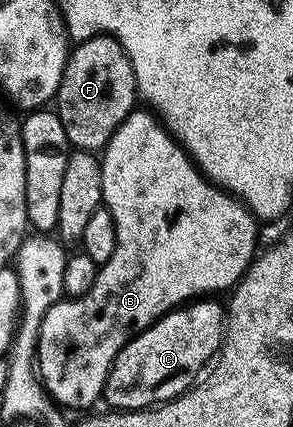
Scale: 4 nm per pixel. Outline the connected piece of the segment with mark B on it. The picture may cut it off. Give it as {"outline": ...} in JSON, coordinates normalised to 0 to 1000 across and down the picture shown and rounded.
{"outline":[[[515,260],[447,265],[430,279],[430,288],[416,288],[416,297],[403,297],[403,307],[389,316],[389,326],[375,326],[365,349],[352,351],[348,384],[355,398],[348,410],[352,478],[389,504],[389,522],[403,532],[403,578],[389,588],[389,607],[375,607],[375,616],[348,623],[334,653],[321,663],[321,681],[307,681],[290,696],[215,700],[171,726],[143,756],[137,808],[126,815],[133,885],[177,939],[232,963],[242,963],[239,958],[300,958],[328,937],[338,941],[352,932],[355,909],[369,895],[369,871],[379,869],[382,852],[396,848],[399,831],[444,806],[454,789],[495,780],[515,761],[532,761],[567,735],[587,733],[597,724],[625,724],[652,707],[724,700],[751,691],[737,686],[771,684],[768,689],[775,689],[782,681],[802,679],[805,670],[846,642],[846,628],[860,623],[881,600],[874,562],[887,555],[891,529],[857,494],[819,471],[809,471],[788,452],[754,443],[747,433],[724,431],[672,396],[666,377],[628,356],[628,342],[563,302],[560,286],[529,265]]]}

